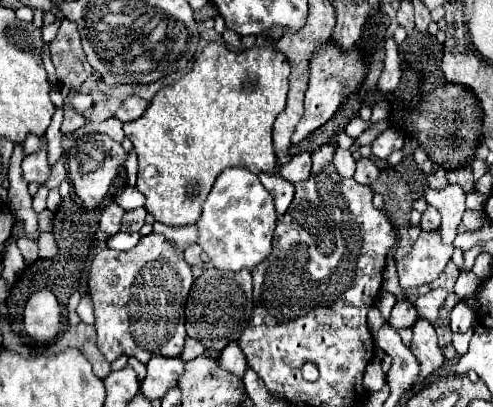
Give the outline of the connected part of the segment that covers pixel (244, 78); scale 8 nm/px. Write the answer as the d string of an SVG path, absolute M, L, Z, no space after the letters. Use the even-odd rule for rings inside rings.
M207 44L203 48L203 52L199 54L199 58L195 60L195 66L191 72L187 72L179 82L171 84L171 86L165 86L161 88L155 98L151 100L149 108L145 110L145 114L133 122L127 122L125 124L125 136L133 142L133 150L139 158L139 178L137 178L137 190L145 194L147 202L145 202L145 210L149 214L155 216L157 222L163 222L167 226L187 226L187 224L195 224L199 218L201 218L201 204L205 202L209 190L213 188L213 182L215 178L231 164L237 164L237 166L243 166L247 170L251 170L253 174L273 174L275 166L277 166L277 156L275 156L275 150L273 150L273 142L271 142L271 130L273 130L273 122L277 118L277 114L285 108L285 100L287 100L287 78L289 78L289 64L287 64L287 58L277 54L277 50L273 46L251 46L243 52L231 52L227 50L223 44Z

